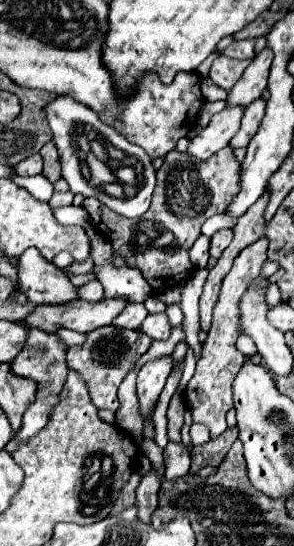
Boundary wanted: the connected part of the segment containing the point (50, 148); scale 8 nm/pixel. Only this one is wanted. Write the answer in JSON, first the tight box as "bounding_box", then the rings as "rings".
{"bounding_box":[40,142,62,182],"rings":[[[54,142],[44,144],[44,148],[40,150],[42,158],[44,158],[44,176],[52,182],[56,182],[62,174],[60,174],[60,156],[58,156],[58,148]]]}

